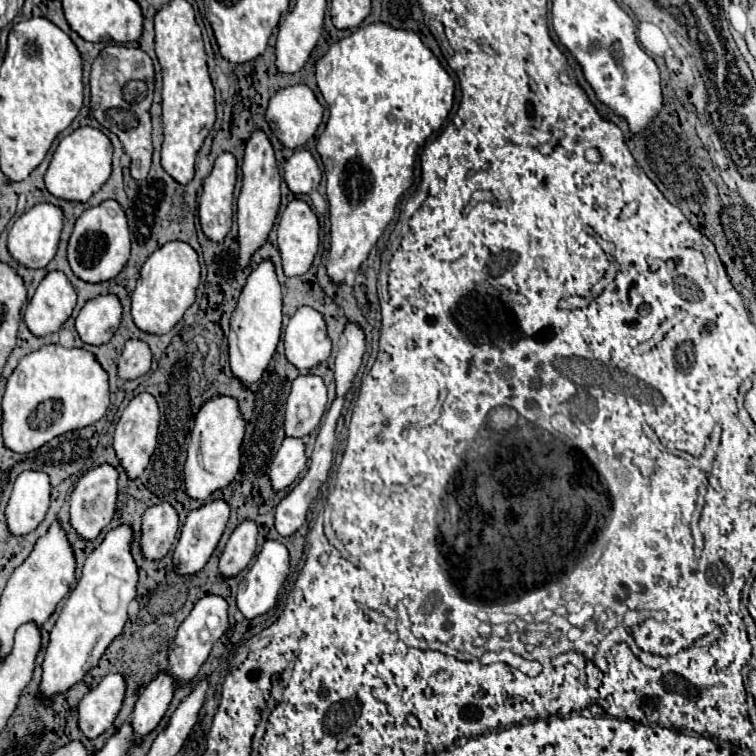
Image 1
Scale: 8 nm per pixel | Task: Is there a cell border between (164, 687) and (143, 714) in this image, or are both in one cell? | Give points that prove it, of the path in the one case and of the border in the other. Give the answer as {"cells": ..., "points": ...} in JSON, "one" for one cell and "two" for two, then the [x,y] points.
{"cells":"one","points":[[159,701],[144,715]]}

